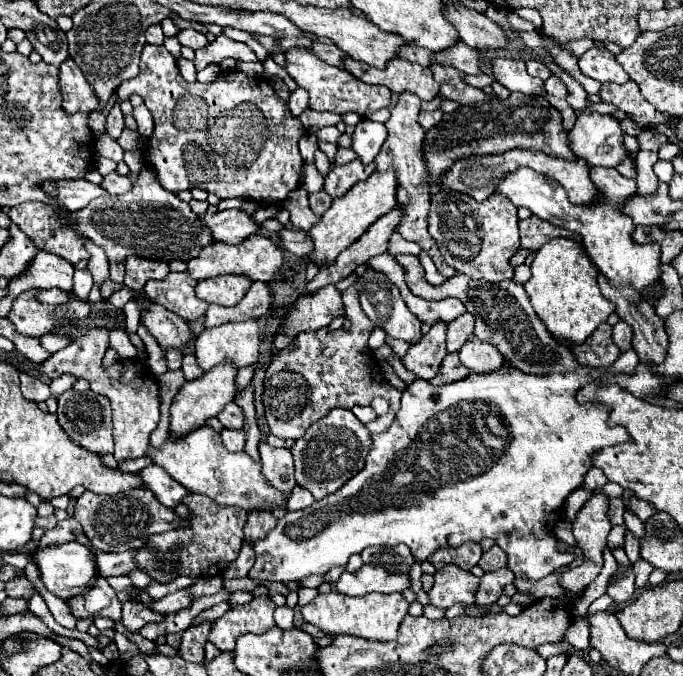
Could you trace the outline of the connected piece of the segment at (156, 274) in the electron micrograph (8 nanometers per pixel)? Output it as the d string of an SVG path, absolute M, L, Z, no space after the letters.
M129 257L125 261L125 285L133 291L141 291L145 281L163 279L167 273L169 267L163 261L147 261L141 257Z

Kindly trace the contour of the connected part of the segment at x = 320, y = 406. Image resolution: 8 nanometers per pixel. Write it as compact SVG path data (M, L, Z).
M356 285L342 292L346 318L351 322L351 329L329 329L299 333L291 349L281 349L271 355L271 363L265 371L265 419L271 435L283 439L299 439L309 429L311 423L325 417L333 407L351 409L355 405L369 405L373 397L381 397L379 391L355 391L355 383L381 377L381 369L367 347L371 329L375 327L361 309Z

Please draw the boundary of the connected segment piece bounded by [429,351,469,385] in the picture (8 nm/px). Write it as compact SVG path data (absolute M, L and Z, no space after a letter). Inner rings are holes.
M449 353L443 363L441 363L441 369L439 373L429 381L431 385L447 385L447 383L453 383L453 381L459 381L463 377L469 375L469 369L463 367L463 363L459 361L459 353Z

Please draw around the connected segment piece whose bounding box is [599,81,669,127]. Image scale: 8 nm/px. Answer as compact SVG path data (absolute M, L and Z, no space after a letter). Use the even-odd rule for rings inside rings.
M627 81L625 85L603 85L599 91L605 103L617 105L621 111L629 113L637 123L651 127L655 123L667 123L667 115L659 113L647 99L639 93L635 81Z

